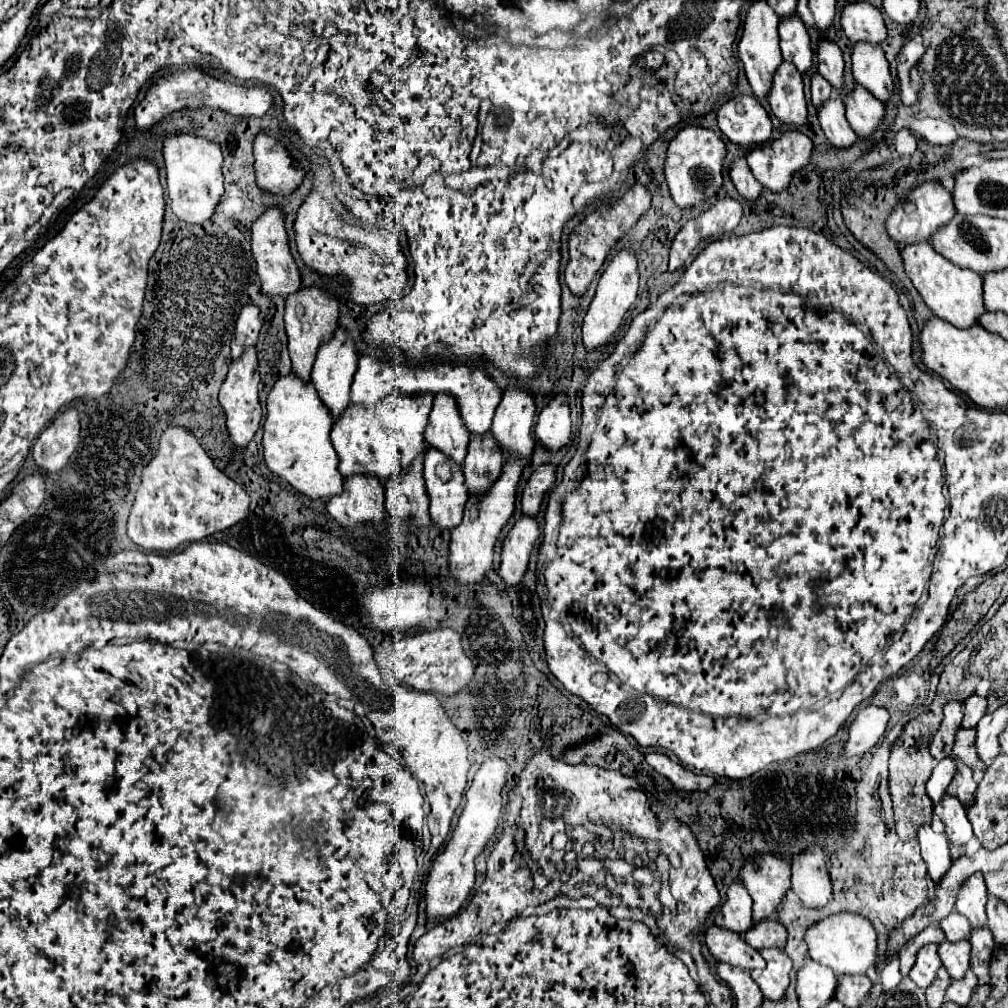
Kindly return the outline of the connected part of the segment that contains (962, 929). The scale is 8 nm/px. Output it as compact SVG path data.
M953 910L949 916L945 916L939 924L939 928L945 932L945 938L949 942L957 942L957 940L963 940L967 938L969 930L971 930L971 924L967 922L967 918L963 918L957 910Z

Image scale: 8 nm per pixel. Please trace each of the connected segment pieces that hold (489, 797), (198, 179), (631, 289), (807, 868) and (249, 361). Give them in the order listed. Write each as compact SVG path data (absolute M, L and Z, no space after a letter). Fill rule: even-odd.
M493 758L481 764L477 770L471 788L467 790L467 804L463 808L463 814L459 818L459 824L445 846L445 850L435 858L427 886L425 886L425 900L427 900L427 912L431 918L445 920L453 916L461 904L467 900L473 884L475 884L475 864L473 860L483 852L489 838L495 834L499 814L503 810L501 800L501 788L505 784L505 774L509 770L509 764Z
M175 132L163 140L163 158L167 168L167 194L171 208L179 220L189 224L203 224L215 212L219 198L223 196L223 154L217 142L211 142L193 132Z
M623 248L613 256L609 266L601 274L595 298L589 306L587 316L585 316L585 322L583 322L583 344L585 344L585 348L593 350L593 348L605 344L615 334L615 330L623 322L625 312L631 308L631 302L635 302L635 298L637 298L637 286L639 286L637 258L631 252L631 248Z
M811 846L811 850L793 858L791 870L791 890L807 908L819 908L833 900L825 854L819 846Z
M251 346L251 350L245 350L245 354L229 364L227 378L219 390L219 404L225 410L227 416L227 428L231 434L231 440L237 446L247 446L255 432L261 426L261 404L259 404L259 372L257 372L257 352Z

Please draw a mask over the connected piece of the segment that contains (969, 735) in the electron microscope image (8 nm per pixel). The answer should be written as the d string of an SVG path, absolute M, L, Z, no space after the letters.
M959 728L955 734L955 746L953 746L953 754L959 756L967 766L971 766L977 774L981 774L985 770L985 764L979 762L977 754L975 754L975 728L967 730L967 728Z

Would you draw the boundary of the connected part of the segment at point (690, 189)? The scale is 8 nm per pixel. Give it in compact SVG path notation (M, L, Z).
M687 124L685 128L681 128L677 136L671 140L665 158L665 178L673 200L681 208L689 208L693 204L703 202L705 198L717 198L723 180L721 174L723 160L725 160L725 144L713 130L697 124Z

